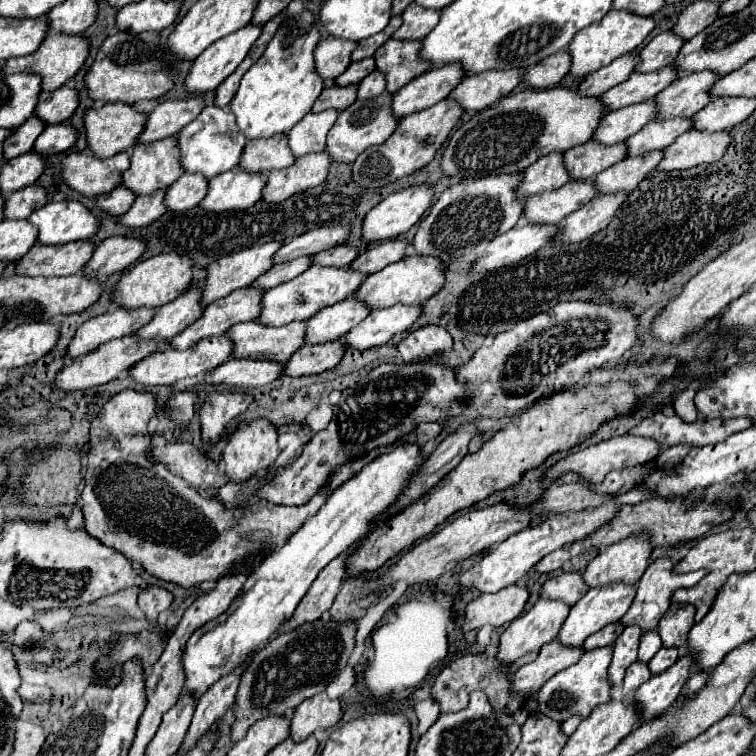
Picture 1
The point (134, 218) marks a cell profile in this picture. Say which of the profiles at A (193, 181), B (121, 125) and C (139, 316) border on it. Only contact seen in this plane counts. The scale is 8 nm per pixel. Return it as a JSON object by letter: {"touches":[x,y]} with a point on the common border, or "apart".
{"A":{"touches":[163,200]},"B":"apart","C":"apart"}

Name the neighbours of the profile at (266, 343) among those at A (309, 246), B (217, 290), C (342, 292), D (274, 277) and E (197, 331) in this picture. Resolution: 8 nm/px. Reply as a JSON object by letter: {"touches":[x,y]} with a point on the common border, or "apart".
{"A":"apart","B":"apart","C":{"touches":[280,325]},"D":"apart","E":{"touches":[238,323]}}

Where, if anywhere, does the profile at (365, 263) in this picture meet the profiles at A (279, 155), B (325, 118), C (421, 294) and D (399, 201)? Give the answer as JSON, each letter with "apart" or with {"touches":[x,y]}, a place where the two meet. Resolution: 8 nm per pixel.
{"A":"apart","B":"apart","C":{"touches":[385,266]},"D":{"touches":[383,240]}}

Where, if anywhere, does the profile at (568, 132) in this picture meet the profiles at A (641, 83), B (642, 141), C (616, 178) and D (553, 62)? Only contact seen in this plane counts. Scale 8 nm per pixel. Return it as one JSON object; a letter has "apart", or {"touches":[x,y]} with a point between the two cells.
{"A":{"touches":[601,105]},"B":"apart","C":"apart","D":{"touches":[541,88]}}

